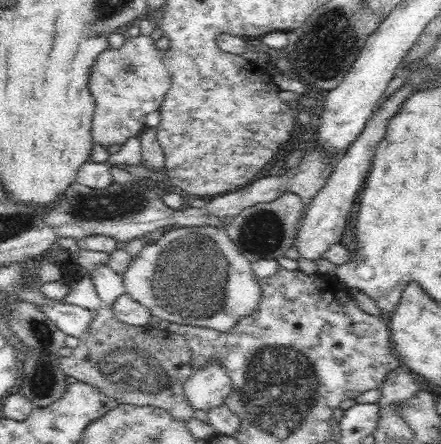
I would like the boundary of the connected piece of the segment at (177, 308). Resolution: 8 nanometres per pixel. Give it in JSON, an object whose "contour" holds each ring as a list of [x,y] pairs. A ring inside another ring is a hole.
{"contour":[[[205,224],[191,227],[178,225],[159,240],[146,244],[131,260],[122,277],[125,292],[132,300],[145,306],[154,318],[180,325],[210,327],[219,333],[230,332],[241,318],[257,309],[261,299],[260,283],[253,274],[251,262],[238,250],[225,228],[210,228]]]}

